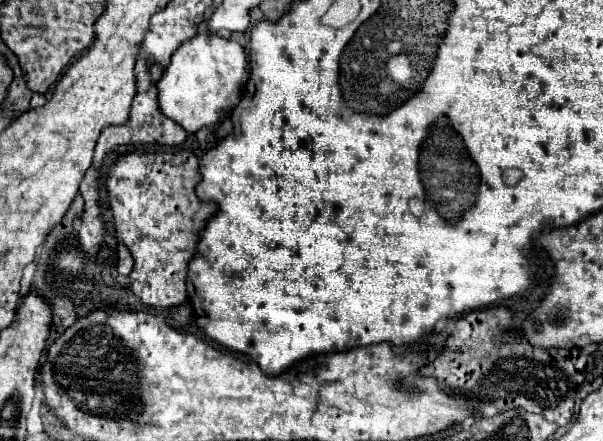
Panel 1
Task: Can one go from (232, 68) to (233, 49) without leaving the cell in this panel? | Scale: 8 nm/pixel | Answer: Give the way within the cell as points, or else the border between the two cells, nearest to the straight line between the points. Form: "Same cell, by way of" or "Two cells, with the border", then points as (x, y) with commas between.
Same cell, by way of (231, 59)

